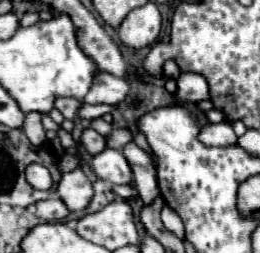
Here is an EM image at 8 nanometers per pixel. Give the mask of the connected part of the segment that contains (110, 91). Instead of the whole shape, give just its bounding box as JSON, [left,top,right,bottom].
[83,71,129,105]

